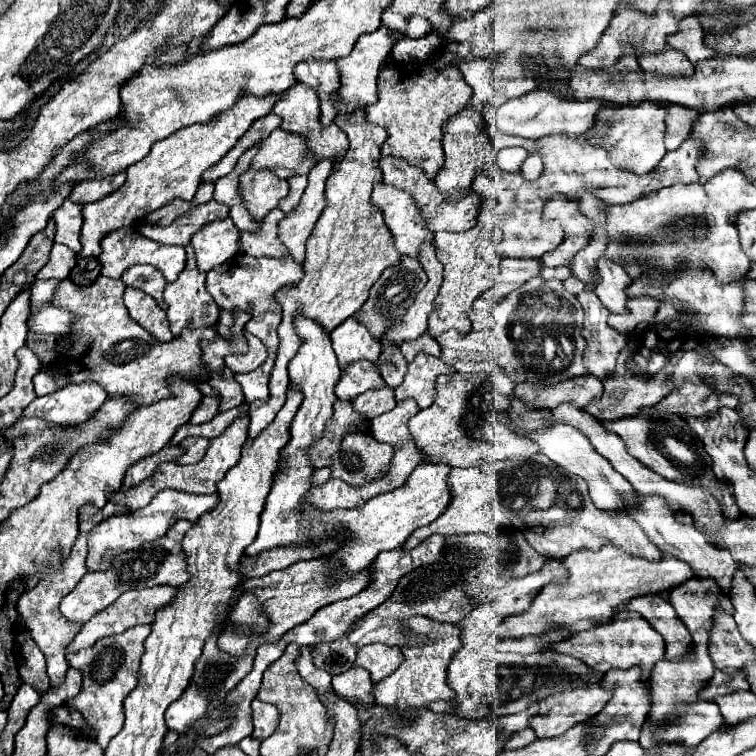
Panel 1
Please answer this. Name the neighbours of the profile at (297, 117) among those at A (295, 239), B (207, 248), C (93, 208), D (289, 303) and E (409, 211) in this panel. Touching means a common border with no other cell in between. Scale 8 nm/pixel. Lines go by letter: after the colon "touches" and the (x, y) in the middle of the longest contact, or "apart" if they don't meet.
A: touches (324, 160)
B: apart
C: touches (277, 101)
D: touches (347, 141)
E: apart

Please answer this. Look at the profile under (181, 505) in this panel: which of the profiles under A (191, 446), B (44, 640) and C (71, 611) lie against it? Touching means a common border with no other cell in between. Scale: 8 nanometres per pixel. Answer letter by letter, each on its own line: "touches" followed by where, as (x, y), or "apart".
A: apart
B: touches (90, 531)
C: touches (153, 539)

